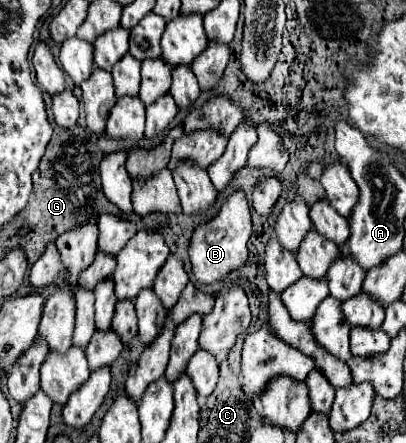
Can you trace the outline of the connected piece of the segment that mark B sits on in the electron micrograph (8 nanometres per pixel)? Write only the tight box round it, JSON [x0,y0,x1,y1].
[189,190,251,284]

